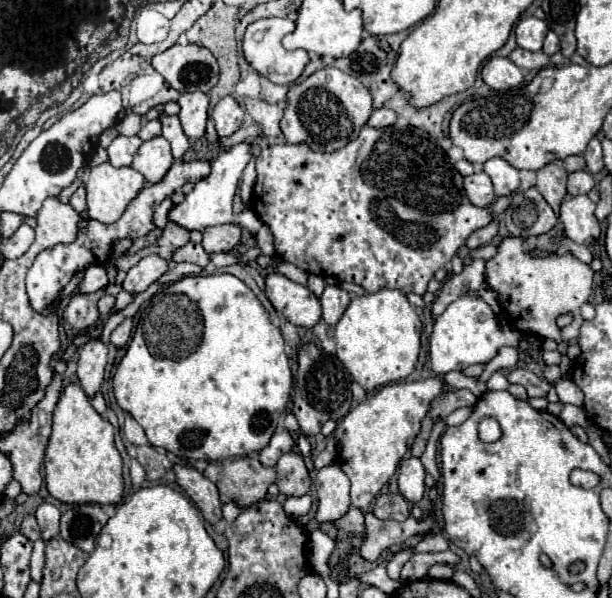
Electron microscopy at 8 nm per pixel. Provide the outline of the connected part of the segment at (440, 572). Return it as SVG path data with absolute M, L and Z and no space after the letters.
M436 564L428 570L428 575L434 579L451 580L454 572L453 566Z

